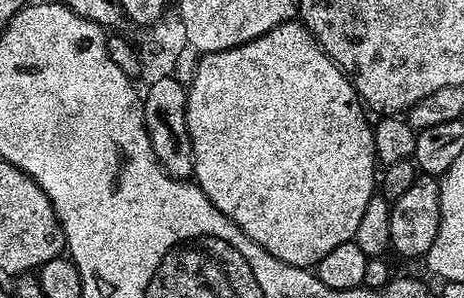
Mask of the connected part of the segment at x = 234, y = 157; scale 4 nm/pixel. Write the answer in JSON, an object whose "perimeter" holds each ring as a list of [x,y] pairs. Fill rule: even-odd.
{"perimeter":[[[302,21],[283,22],[277,28],[265,32],[252,42],[234,46],[228,50],[218,50],[212,54],[203,54],[195,66],[195,79],[189,82],[187,90],[187,128],[191,138],[194,158],[194,181],[209,196],[209,200],[229,221],[236,222],[243,233],[253,239],[265,252],[290,266],[314,268],[320,260],[329,256],[333,248],[352,241],[355,233],[363,226],[365,212],[372,205],[371,197],[377,194],[377,159],[375,157],[375,136],[372,123],[367,123],[363,115],[364,103],[359,93],[351,85],[351,79],[344,74],[334,60],[320,46],[311,31]]]}

